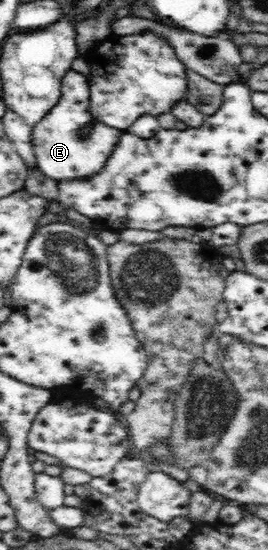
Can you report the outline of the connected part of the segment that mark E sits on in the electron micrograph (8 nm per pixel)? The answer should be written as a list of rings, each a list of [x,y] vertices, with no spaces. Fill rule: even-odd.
[[[73,69],[65,73],[65,81],[61,86],[61,98],[53,108],[34,126],[32,130],[33,153],[37,158],[36,166],[48,179],[57,180],[80,180],[100,174],[107,160],[114,154],[115,146],[119,142],[119,136],[123,131],[115,129],[101,121],[95,121],[89,111],[89,83],[87,76]],[[85,127],[91,127],[91,134],[82,134]]]

